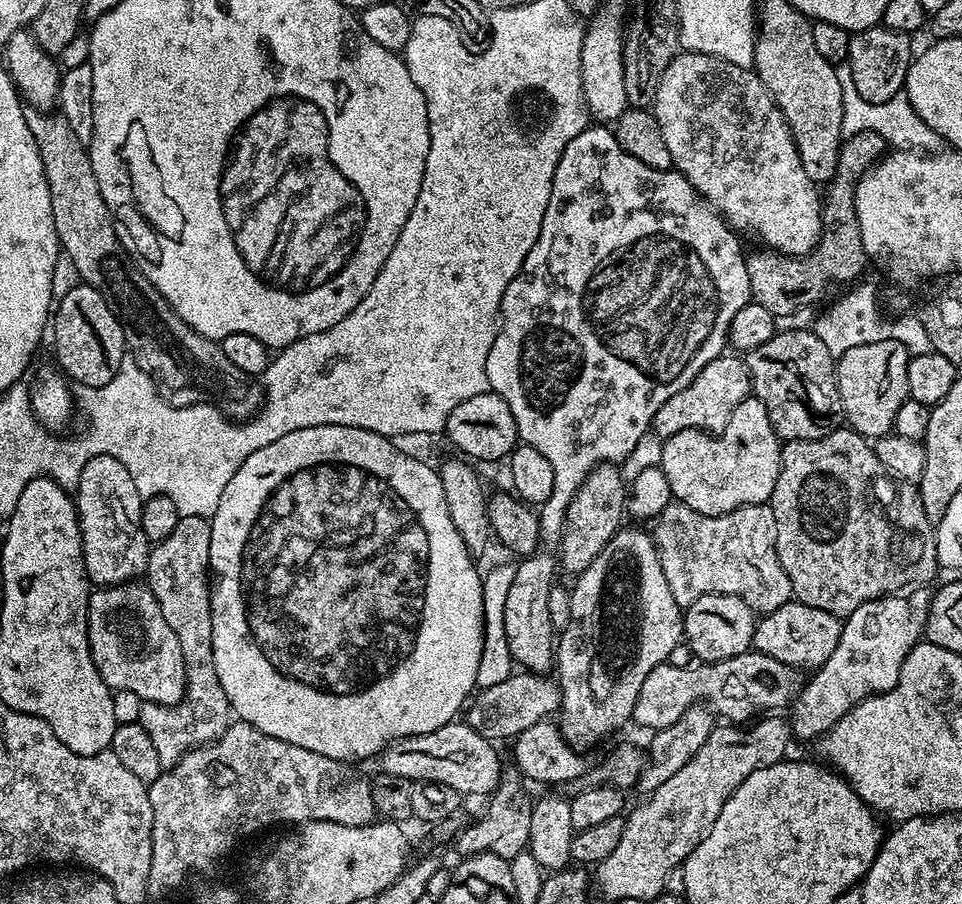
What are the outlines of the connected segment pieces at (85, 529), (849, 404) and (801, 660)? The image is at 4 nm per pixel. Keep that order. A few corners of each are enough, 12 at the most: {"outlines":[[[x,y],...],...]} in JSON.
{"outlines":[[[82,466],[74,489],[96,586],[136,582],[150,541],[130,470]],[[903,340],[836,360],[847,427],[889,435],[908,394]],[[789,602],[757,619],[752,648],[815,670],[842,620]]]}

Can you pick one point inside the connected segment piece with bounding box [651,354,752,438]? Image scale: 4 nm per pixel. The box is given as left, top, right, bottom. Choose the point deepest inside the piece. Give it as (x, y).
(707, 403)

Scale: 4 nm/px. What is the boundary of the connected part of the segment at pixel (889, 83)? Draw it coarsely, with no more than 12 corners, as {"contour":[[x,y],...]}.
{"contour":[[883,26],[853,32],[846,63],[871,104],[901,95],[913,37]]}

